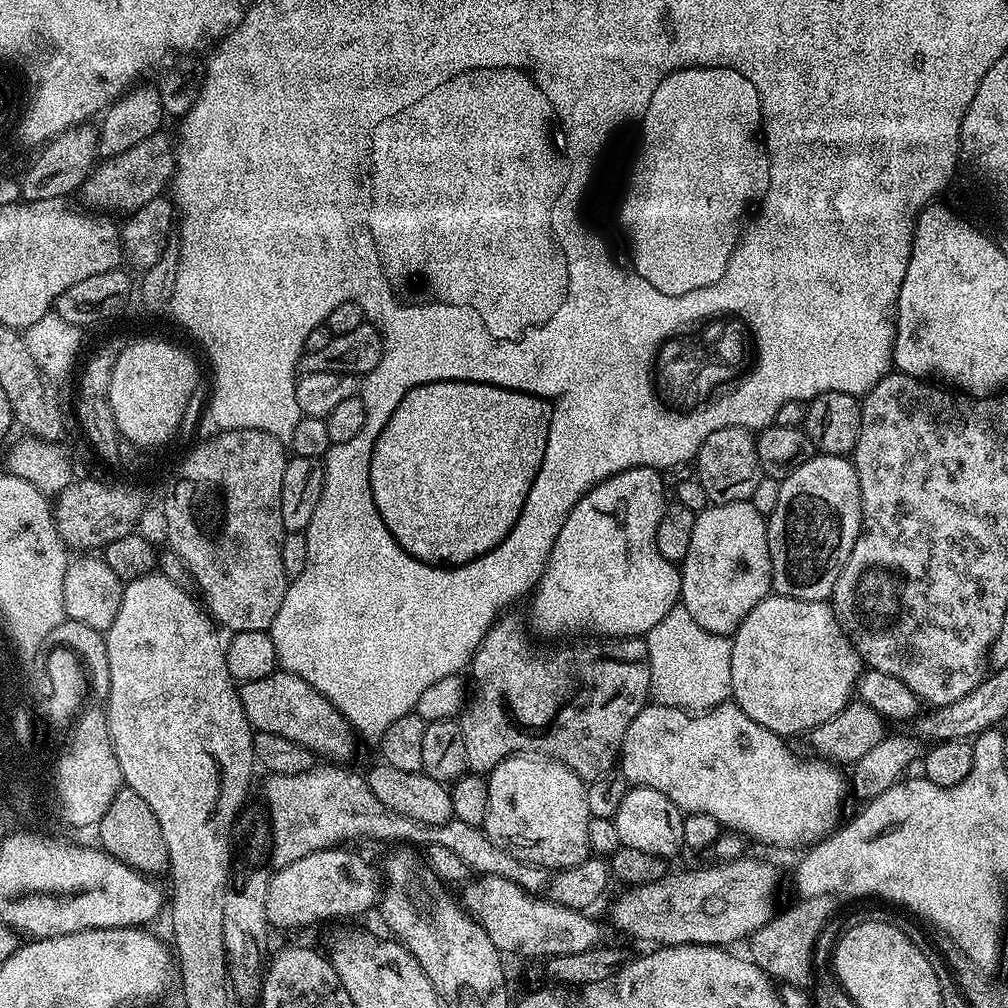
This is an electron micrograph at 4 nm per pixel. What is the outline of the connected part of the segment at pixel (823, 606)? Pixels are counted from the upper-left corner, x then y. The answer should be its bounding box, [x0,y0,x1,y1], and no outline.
[731,594,862,738]

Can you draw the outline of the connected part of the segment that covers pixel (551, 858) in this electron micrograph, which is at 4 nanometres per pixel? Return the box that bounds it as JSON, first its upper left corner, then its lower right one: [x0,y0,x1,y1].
[482,754,592,870]

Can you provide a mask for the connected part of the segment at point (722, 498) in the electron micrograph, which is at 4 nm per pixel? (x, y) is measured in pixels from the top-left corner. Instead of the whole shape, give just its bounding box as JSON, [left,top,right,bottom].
[694,428,762,504]

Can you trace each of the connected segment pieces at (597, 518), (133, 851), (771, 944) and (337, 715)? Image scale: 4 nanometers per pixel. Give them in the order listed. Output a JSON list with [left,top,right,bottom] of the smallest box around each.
[[532,468,681,638],[98,787,168,874],[746,896,838,989],[238,670,357,762]]

